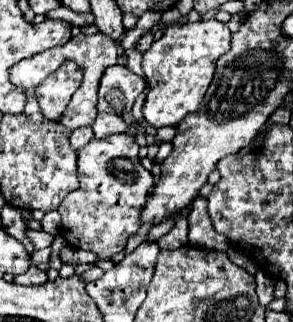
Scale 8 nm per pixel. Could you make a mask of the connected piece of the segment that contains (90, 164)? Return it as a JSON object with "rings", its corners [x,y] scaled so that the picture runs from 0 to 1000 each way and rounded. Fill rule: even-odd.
{"rings":[[[444,413],[314,432],[266,469],[273,581],[225,606],[198,643],[218,705],[205,724],[239,767],[321,780],[334,804],[382,804],[423,780],[437,742],[478,705],[485,643],[526,581],[526,550],[478,506],[471,469],[478,457]]]}

